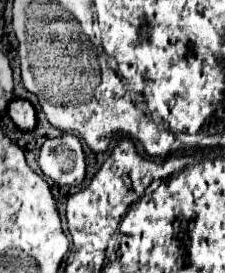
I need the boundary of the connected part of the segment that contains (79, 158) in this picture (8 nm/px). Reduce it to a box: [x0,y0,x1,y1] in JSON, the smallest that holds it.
[38,133,86,185]

